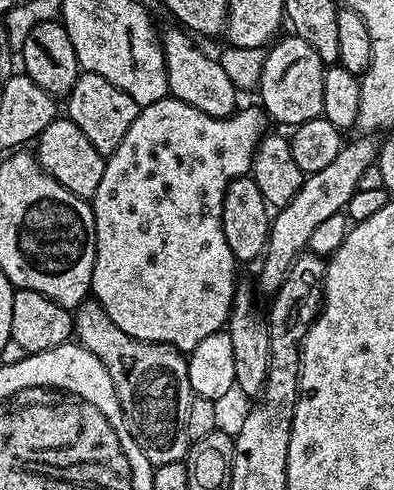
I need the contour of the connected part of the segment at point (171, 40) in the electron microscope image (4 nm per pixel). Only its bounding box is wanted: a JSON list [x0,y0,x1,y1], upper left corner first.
[160,26,238,118]

